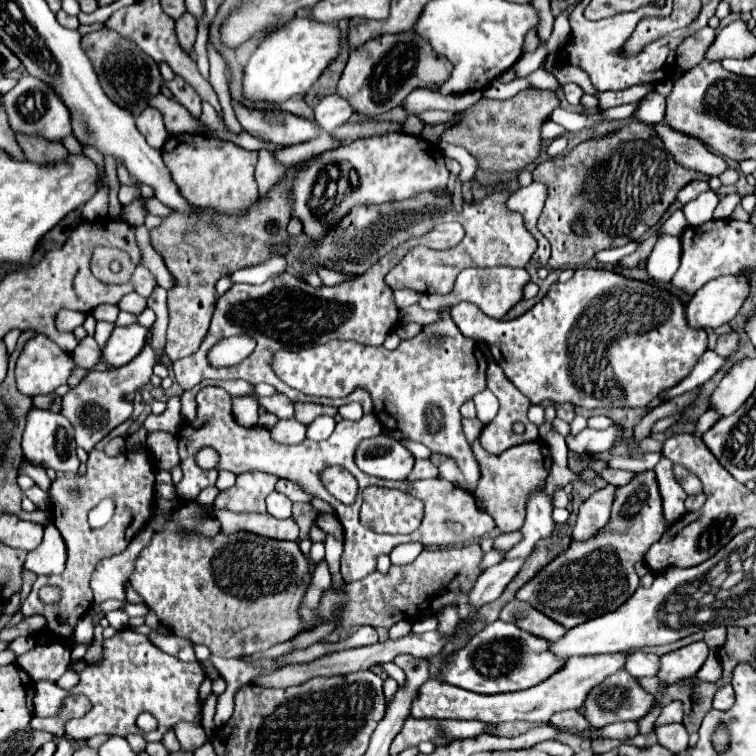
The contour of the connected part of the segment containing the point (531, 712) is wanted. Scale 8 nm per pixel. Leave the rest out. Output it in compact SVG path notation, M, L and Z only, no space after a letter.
M599 654L599 656L585 656L585 658L569 658L565 662L563 668L559 668L555 674L551 674L547 680L543 680L541 684L527 688L527 690L519 690L519 692L507 692L507 694L477 694L477 692L469 692L469 690L461 690L457 686L445 684L445 682L437 682L437 680L427 680L421 688L419 688L419 696L417 700L413 700L413 708L411 708L411 716L413 718L461 718L461 720L483 720L483 722L513 722L513 720L527 720L527 722L537 722L537 724L547 724L549 718L555 712L561 710L569 710L569 708L581 708L583 700L589 692L589 688L593 688L593 684L599 684L605 676L621 670L625 664L625 654Z

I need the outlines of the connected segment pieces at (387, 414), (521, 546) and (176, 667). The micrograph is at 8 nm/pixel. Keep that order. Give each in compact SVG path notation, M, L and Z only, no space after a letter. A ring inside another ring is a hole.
M451 306L439 308L439 314L441 314L441 320L423 326L415 338L403 340L395 350L387 350L385 346L365 346L353 340L331 340L329 344L303 348L297 352L283 348L273 354L271 366L273 366L273 372L287 386L311 396L345 398L355 388L367 390L373 400L373 414L377 416L381 426L385 426L387 430L401 432L403 440L407 442L421 442L427 448L431 448L434 453L454 458L465 476L465 482L467 482L465 488L469 492L475 492L481 478L481 470L469 442L463 436L459 408L463 402L471 400L477 392L483 392L487 388L487 378L485 378L487 360L473 340L461 336L457 324L451 320ZM435 410L441 410L439 418L433 414Z
M541 486L529 494L527 518L525 518L525 524L521 528L523 540L505 554L505 560L529 556L533 544L553 532L555 522L551 518L551 510L553 510L553 506L549 504L549 496L545 494L545 486Z
M131 628L119 630L113 638L103 642L105 656L99 666L87 666L81 672L81 680L75 688L67 692L59 692L59 688L51 682L37 682L35 690L35 712L37 718L53 718L59 716L63 710L63 702L69 696L83 694L89 698L91 708L81 718L69 718L65 722L65 734L71 738L91 738L97 734L111 734L111 736L127 736L131 732L139 732L135 724L135 716L143 710L151 712L159 720L159 728L155 732L143 732L147 742L161 742L163 734L173 728L177 722L193 722L201 724L201 700L199 688L205 680L205 672L201 664L195 662L181 662L159 650L147 636L137 634Z

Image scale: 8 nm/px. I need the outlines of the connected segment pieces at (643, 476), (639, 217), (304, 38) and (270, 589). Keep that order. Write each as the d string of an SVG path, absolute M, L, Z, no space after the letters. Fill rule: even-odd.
M639 472L629 484L617 488L617 500L613 502L611 518L605 528L587 540L571 540L557 558L545 564L517 590L515 598L533 604L533 608L565 628L603 616L625 604L637 590L639 576L635 564L643 560L649 546L663 536L665 528L667 520L663 518L655 472Z
M629 122L615 132L577 144L565 156L537 164L533 180L547 186L547 200L537 228L551 244L549 266L581 268L595 252L641 238L659 224L685 184L707 180L707 176L677 166L651 126ZM579 214L587 216L585 236L573 232Z
M295 16L281 32L267 36L243 70L243 96L251 102L275 102L281 104L291 96L303 96L313 82L321 76L327 64L337 56L339 50L339 28L337 24L311 22L305 16Z
M169 526L167 530L157 532L151 544L137 558L131 586L145 604L157 612L159 622L173 634L189 638L195 644L205 644L215 656L243 658L263 652L277 642L287 642L303 630L297 608L307 588L305 574L311 582L309 564L297 542L269 540L249 532L235 532L233 536L219 532L213 538L183 536L175 530L175 526Z

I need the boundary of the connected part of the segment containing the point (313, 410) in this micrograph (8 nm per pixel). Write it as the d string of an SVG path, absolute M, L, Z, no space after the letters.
M295 402L295 418L303 424L309 424L313 422L317 416L321 414L329 414L329 416L335 416L337 414L337 408L333 406L323 406L323 404L305 404L305 402Z

